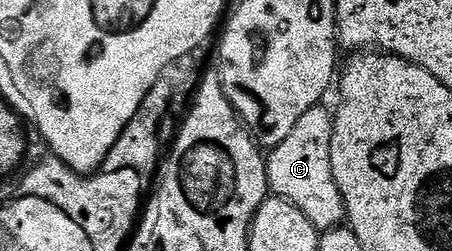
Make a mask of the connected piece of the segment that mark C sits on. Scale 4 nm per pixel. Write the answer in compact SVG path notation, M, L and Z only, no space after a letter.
M319 104L302 114L287 138L269 151L265 161L269 189L298 207L319 232L339 227L347 217L344 199L330 167L334 116L324 107Z

